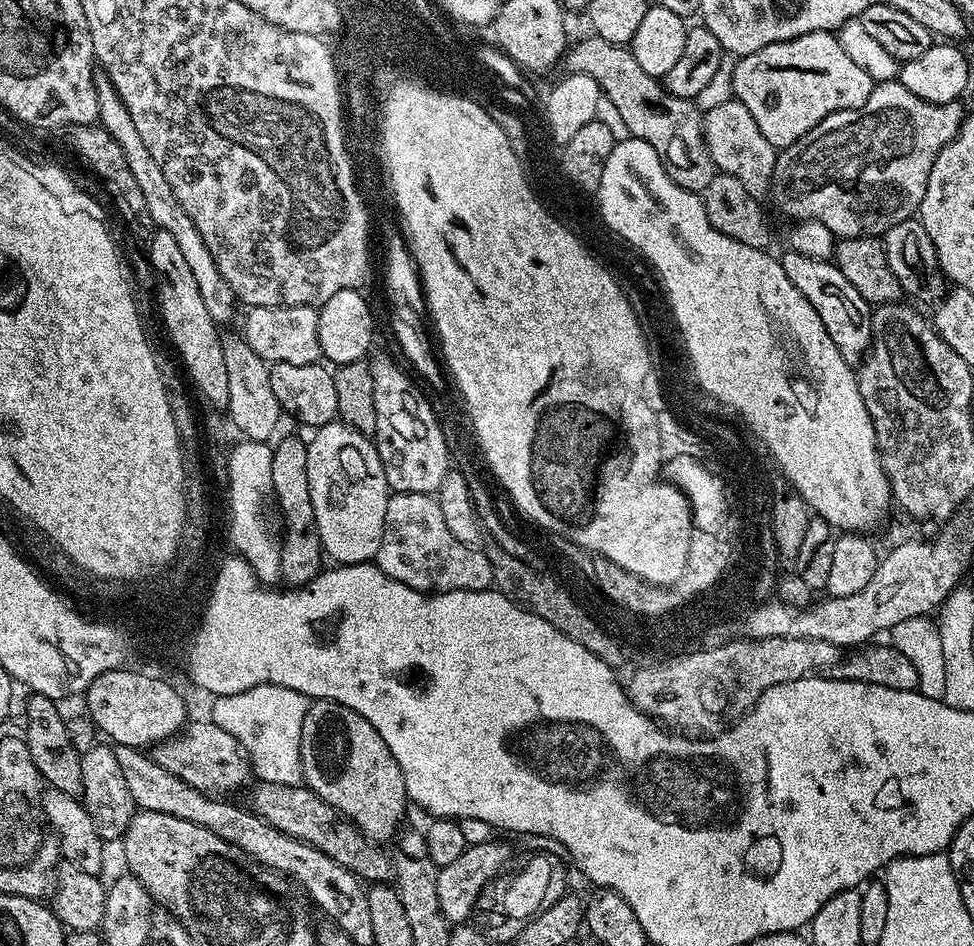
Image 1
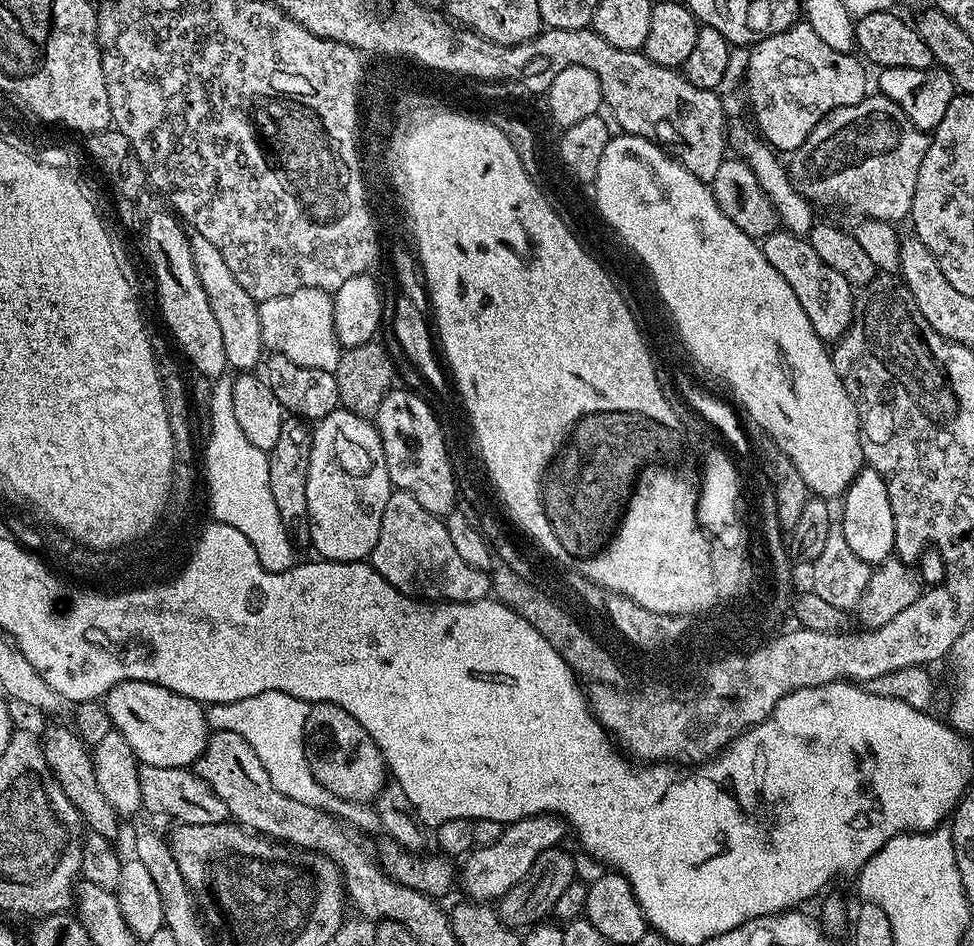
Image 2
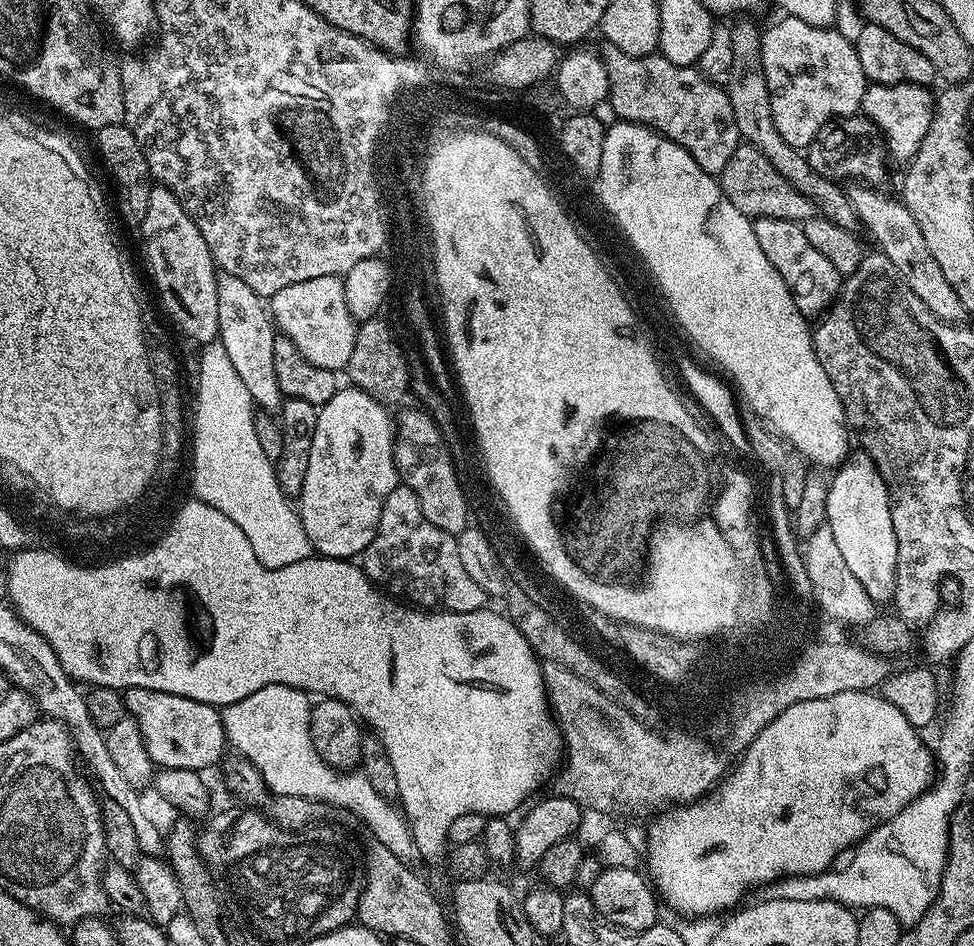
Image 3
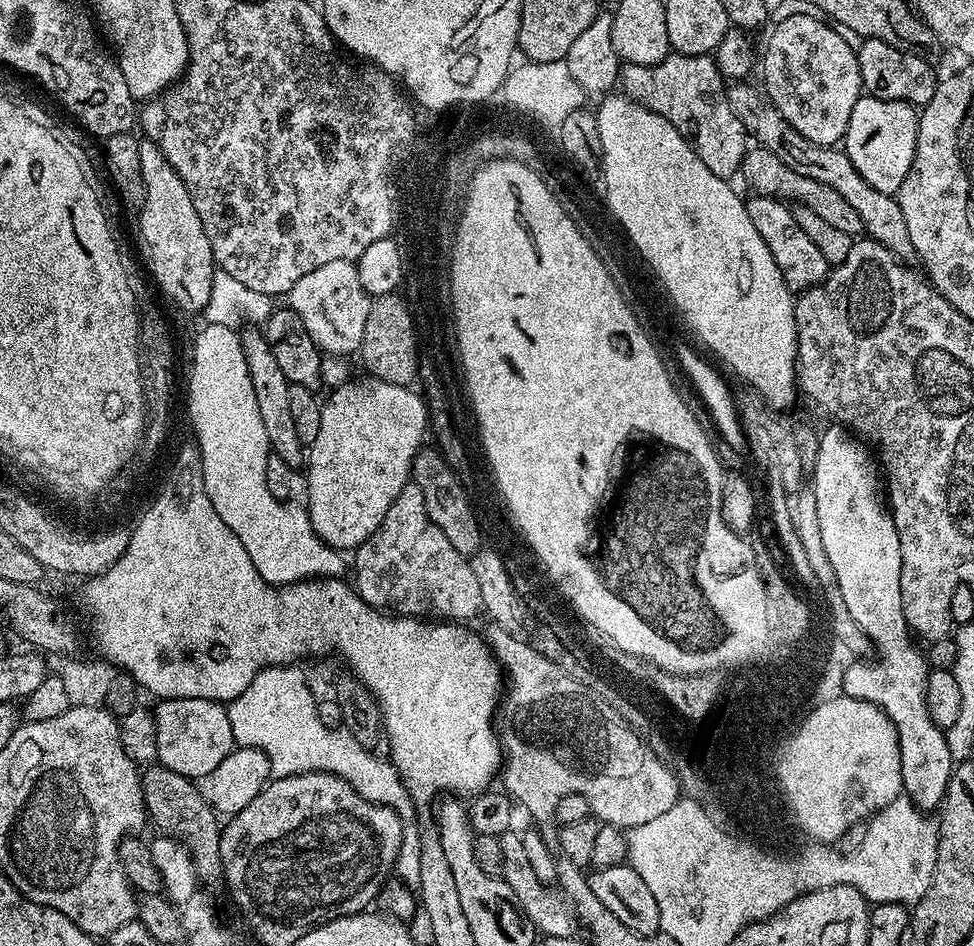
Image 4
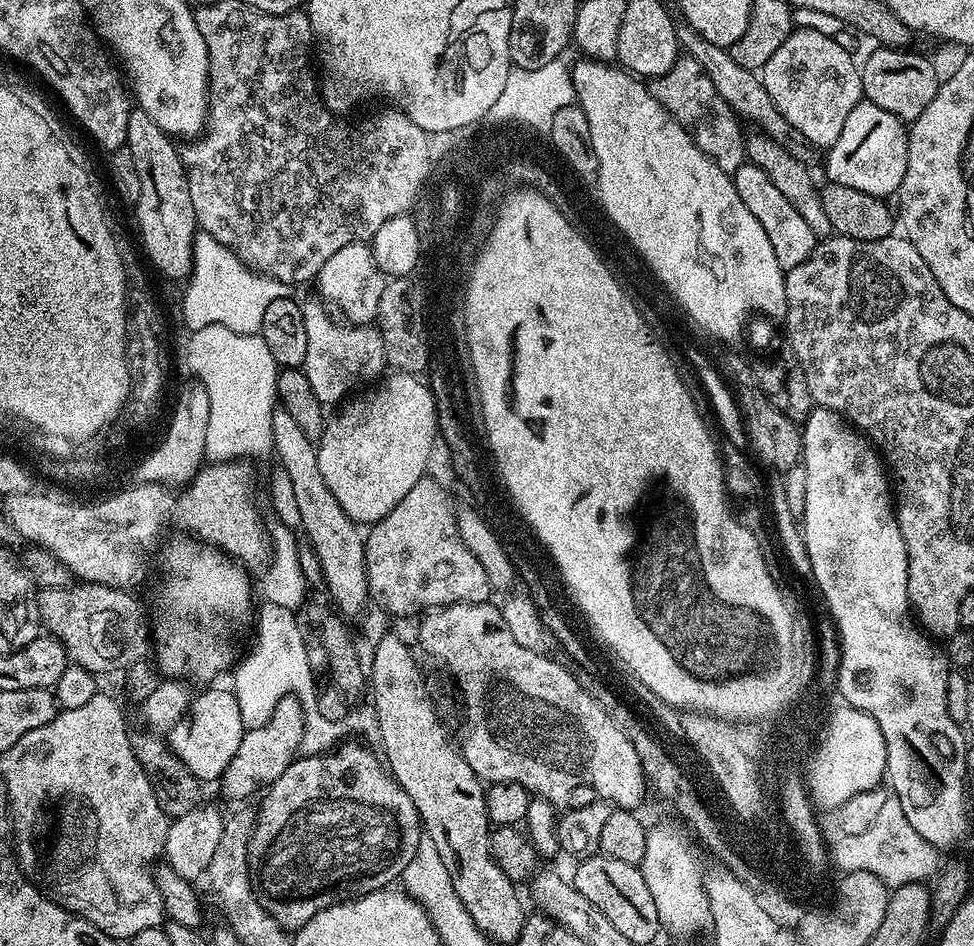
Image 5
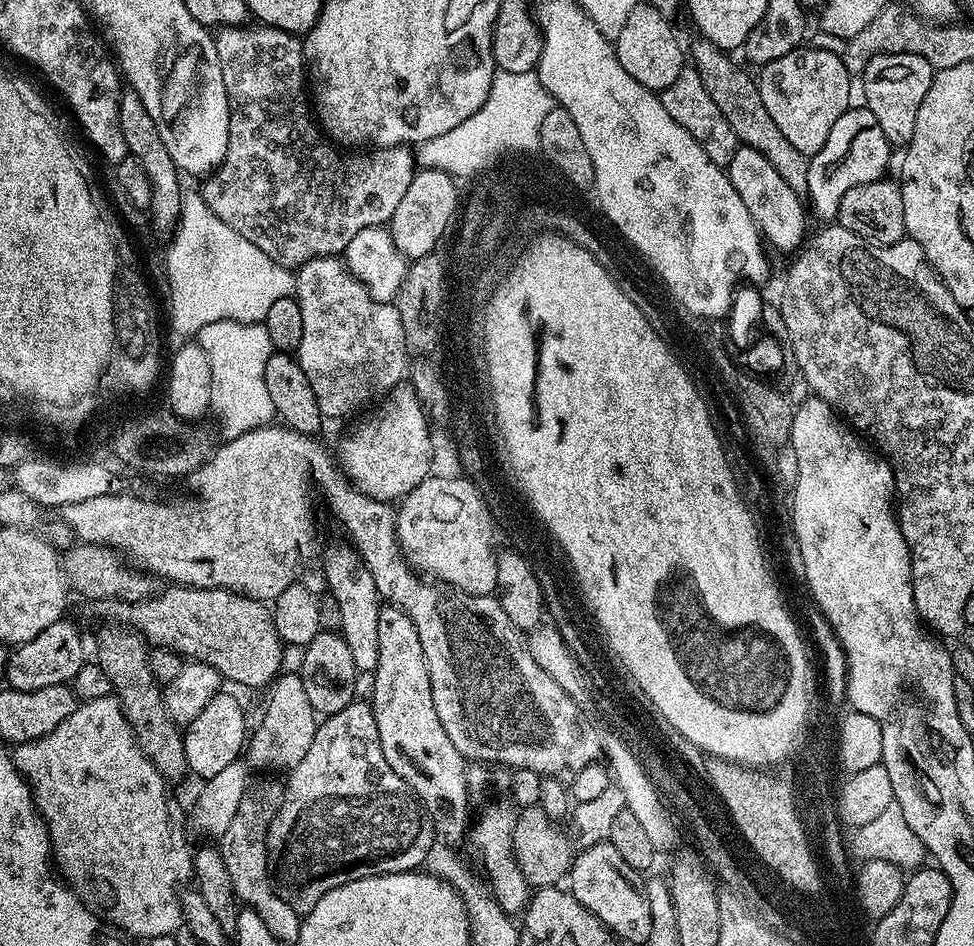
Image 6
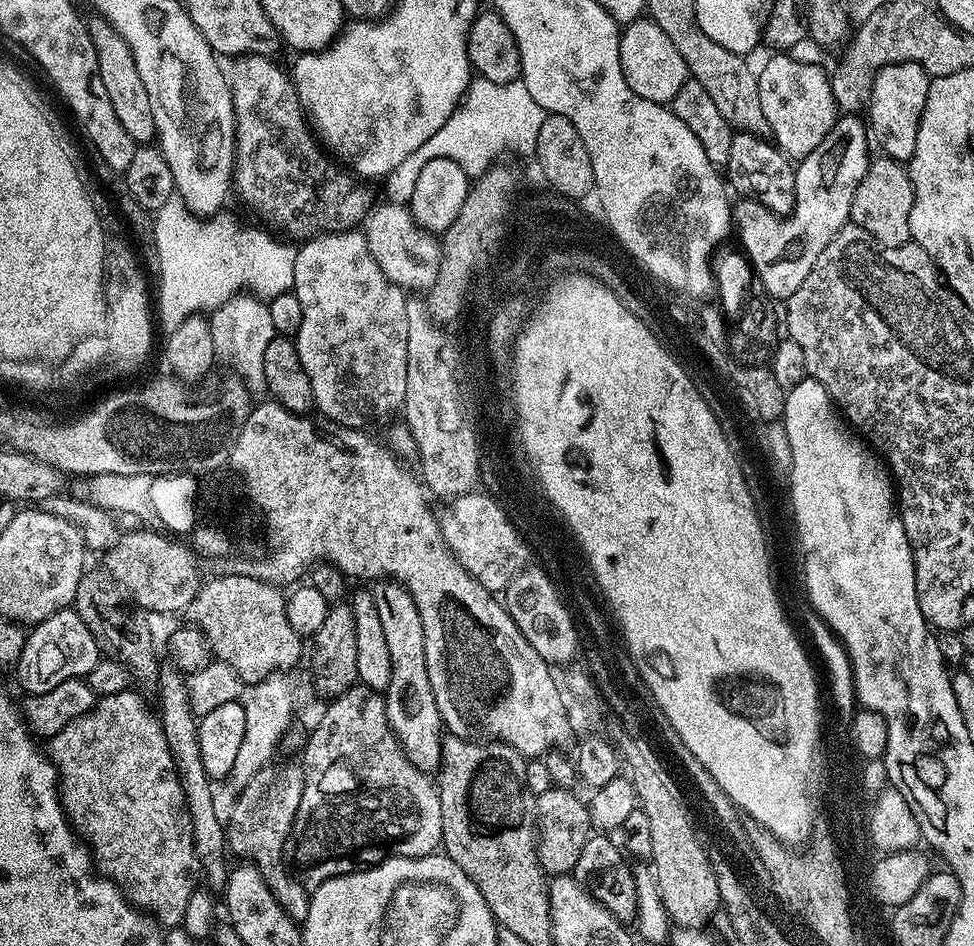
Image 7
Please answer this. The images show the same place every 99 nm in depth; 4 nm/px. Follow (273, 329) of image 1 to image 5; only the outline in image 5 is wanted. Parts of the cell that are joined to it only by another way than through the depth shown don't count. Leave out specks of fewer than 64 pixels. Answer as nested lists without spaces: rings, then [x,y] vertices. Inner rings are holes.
[[[357,242],[342,246],[338,254],[333,254],[327,260],[326,266],[322,266],[322,270],[316,275],[314,287],[320,291],[319,299],[335,309],[347,323],[368,326],[375,321],[378,314],[378,302],[382,299],[385,283],[386,276],[375,264],[371,247],[367,243]]]

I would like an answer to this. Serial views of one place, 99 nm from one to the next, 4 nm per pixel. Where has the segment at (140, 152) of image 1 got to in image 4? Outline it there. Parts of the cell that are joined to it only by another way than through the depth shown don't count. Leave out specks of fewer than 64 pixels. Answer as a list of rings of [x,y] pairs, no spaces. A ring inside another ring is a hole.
[[[263,331],[244,332],[240,337],[240,345],[246,354],[250,383],[254,386],[254,399],[258,402],[258,414],[266,430],[269,449],[271,453],[288,463],[293,470],[299,469],[299,464],[301,467],[305,463],[306,452],[298,438],[298,430],[294,427],[294,418],[290,415],[290,384],[286,374],[282,374],[274,354],[270,354]]]

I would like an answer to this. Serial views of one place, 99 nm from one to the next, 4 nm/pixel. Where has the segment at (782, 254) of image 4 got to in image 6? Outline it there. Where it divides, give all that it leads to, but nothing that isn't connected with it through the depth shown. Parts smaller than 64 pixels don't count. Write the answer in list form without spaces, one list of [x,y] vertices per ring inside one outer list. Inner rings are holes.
[[[737,147],[726,171],[734,190],[738,190],[738,198],[742,198],[746,210],[750,210],[750,218],[760,229],[761,237],[780,252],[795,253],[809,235],[809,213],[801,193],[790,190],[790,186],[786,186],[786,181],[778,175],[778,170],[774,170],[770,158],[766,158],[766,154],[758,154],[758,150],[753,148]]]

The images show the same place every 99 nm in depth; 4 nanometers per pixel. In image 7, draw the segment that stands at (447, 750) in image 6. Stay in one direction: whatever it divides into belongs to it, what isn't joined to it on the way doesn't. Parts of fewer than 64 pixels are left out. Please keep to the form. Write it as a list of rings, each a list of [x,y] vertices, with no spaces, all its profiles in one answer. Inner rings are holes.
[[[381,578],[371,585],[370,591],[374,610],[378,610],[378,618],[382,621],[386,646],[390,649],[390,682],[383,693],[386,718],[410,763],[419,772],[435,773],[440,766],[442,721],[434,702],[434,690],[430,690],[430,674],[426,670],[426,634],[422,634],[418,606],[410,590],[397,580]]]

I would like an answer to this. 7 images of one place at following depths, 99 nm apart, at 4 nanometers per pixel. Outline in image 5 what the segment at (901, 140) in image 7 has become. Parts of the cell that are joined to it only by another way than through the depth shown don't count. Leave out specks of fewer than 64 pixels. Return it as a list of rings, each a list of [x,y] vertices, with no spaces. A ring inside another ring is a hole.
[[[877,47],[877,52],[872,52],[865,58],[864,64],[860,68],[860,77],[862,78],[862,86],[864,87],[863,99],[868,100],[874,106],[882,106],[882,110],[890,110],[890,114],[894,114],[899,120],[911,122],[918,118],[918,114],[922,114],[922,110],[926,110],[926,106],[930,106],[930,101],[934,98],[934,94],[941,86],[941,77],[936,77],[936,68],[924,56],[919,56],[911,50],[901,50],[899,47]]]

